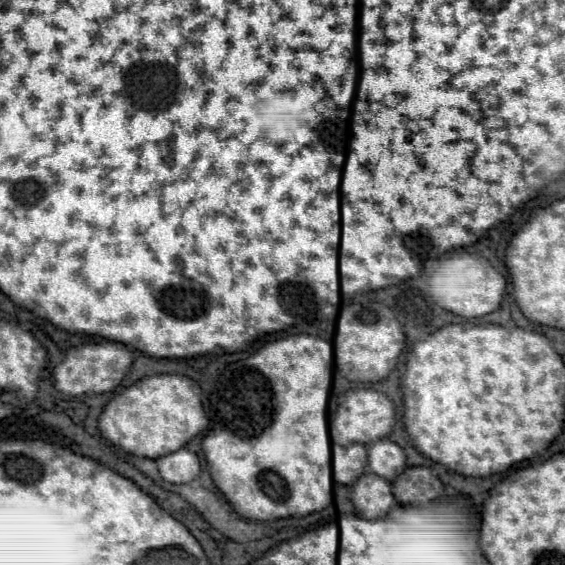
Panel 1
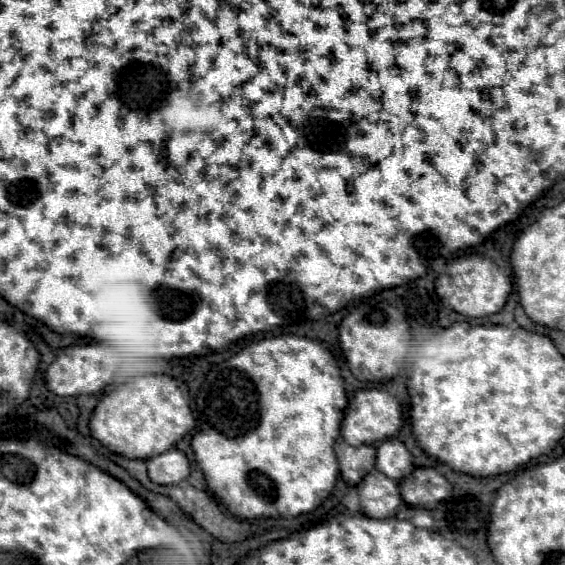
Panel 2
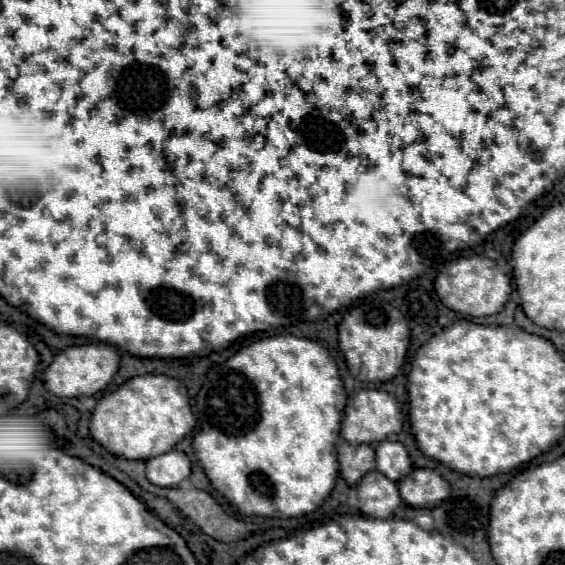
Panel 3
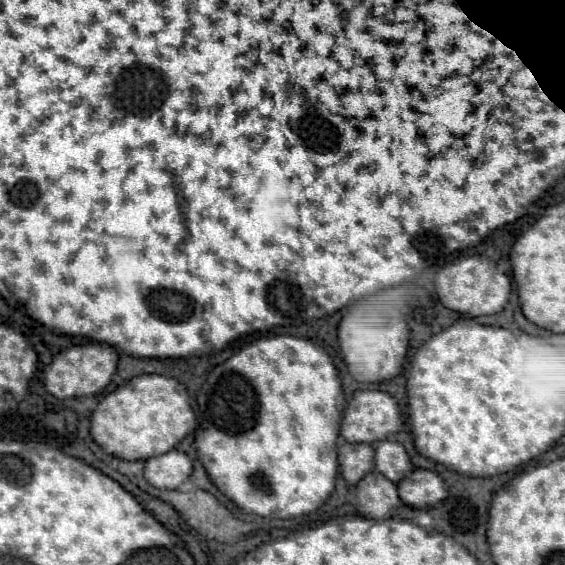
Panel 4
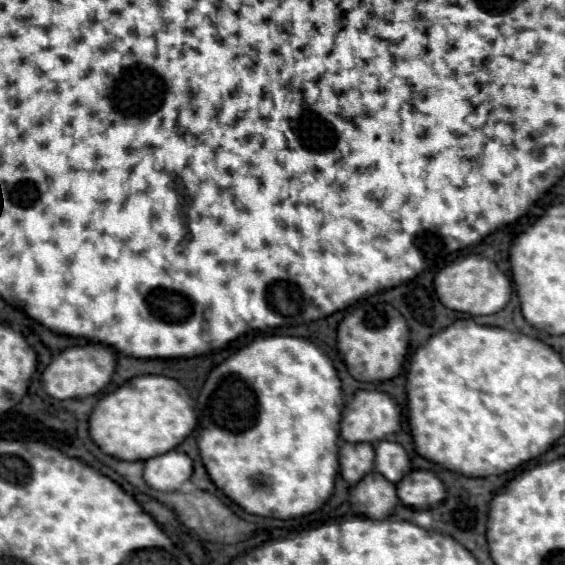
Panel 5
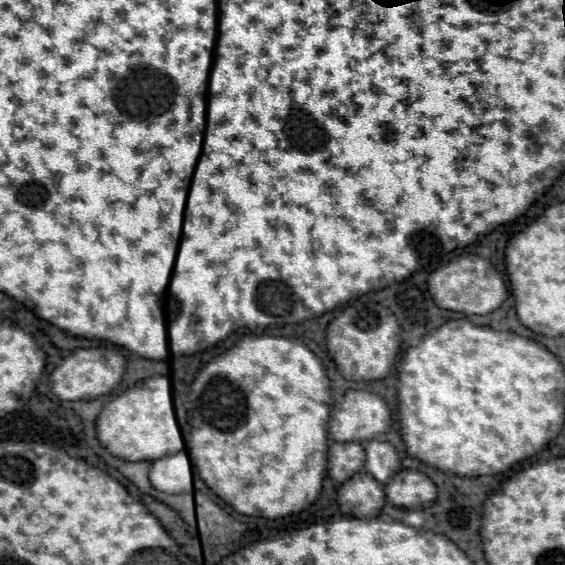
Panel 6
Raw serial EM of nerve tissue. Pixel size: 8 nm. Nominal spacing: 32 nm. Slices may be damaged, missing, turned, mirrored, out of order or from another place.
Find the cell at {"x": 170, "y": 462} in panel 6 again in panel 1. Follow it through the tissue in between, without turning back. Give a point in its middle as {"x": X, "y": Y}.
{"x": 183, "y": 467}

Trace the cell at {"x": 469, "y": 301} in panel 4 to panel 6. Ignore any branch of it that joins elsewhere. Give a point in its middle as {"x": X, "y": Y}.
{"x": 467, "y": 285}

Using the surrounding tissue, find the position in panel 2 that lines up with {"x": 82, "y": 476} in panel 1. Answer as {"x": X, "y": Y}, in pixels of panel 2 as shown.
{"x": 75, "y": 476}

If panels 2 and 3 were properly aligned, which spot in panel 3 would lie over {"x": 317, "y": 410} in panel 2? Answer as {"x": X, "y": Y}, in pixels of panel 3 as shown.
{"x": 317, "y": 410}

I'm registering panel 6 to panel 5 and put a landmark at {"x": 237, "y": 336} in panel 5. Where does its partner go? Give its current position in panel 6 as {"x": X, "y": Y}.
{"x": 226, "y": 336}

